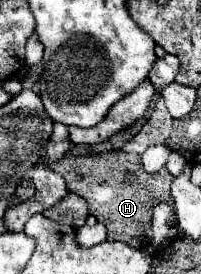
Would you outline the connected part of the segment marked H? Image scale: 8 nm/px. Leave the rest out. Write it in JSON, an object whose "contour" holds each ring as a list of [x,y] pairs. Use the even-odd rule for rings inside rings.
{"contour":[[[107,151],[87,157],[75,157],[67,153],[61,161],[47,161],[47,163],[55,173],[61,173],[71,193],[77,193],[87,201],[89,213],[99,223],[107,225],[109,241],[111,239],[125,241],[137,249],[147,249],[153,243],[153,225],[151,225],[153,207],[157,203],[173,203],[169,193],[169,183],[175,177],[165,167],[157,173],[145,173],[141,165],[141,155],[125,151]],[[127,171],[135,173],[135,181],[131,185],[123,181]]]}

